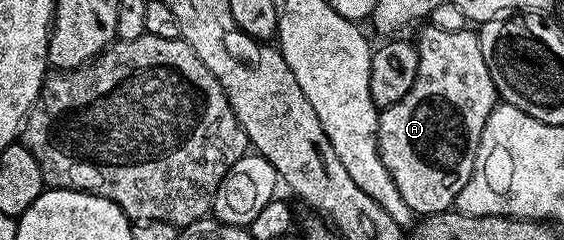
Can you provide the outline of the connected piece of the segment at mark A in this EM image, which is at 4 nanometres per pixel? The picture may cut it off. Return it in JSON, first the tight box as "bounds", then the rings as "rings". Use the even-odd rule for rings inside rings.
{"bounds":[379,23,497,214],"rings":[[[427,23],[419,33],[417,48],[419,66],[413,87],[397,103],[382,110],[379,115],[379,156],[382,157],[401,199],[409,203],[412,214],[445,213],[460,200],[465,183],[475,170],[475,156],[481,139],[481,131],[495,110],[497,94],[489,75],[485,55],[481,55],[478,32],[465,27],[461,31],[441,31]]]}

